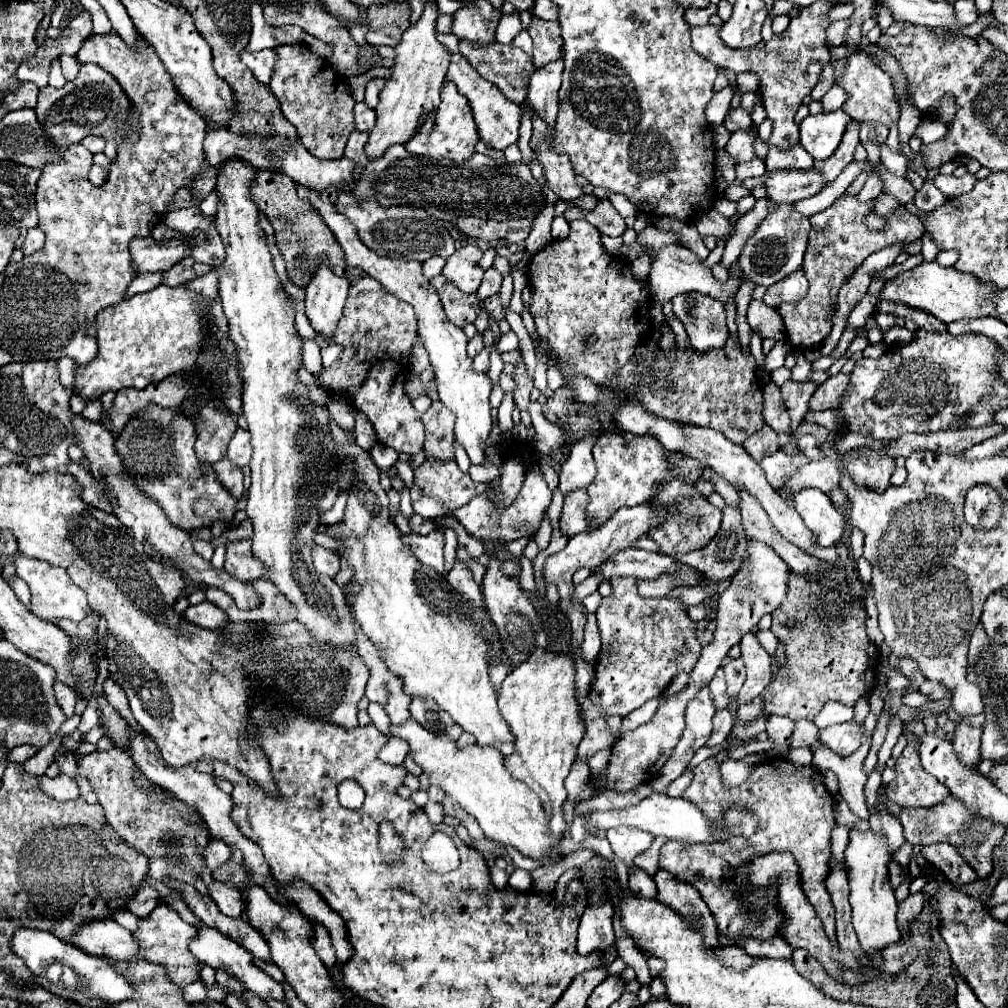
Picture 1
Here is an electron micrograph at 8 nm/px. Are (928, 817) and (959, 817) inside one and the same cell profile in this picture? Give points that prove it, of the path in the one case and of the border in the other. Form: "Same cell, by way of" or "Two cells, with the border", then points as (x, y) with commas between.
Same cell, by way of (944, 814)

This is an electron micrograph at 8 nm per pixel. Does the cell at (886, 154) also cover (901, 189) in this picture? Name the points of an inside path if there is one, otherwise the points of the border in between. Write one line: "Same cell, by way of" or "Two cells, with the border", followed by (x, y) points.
Two cells, with the border (880, 165), (885, 166), (885, 168), (887, 168), (887, 170), (889, 170), (891, 174), (895, 174), (895, 176), (900, 176), (901, 178), (907, 179)

